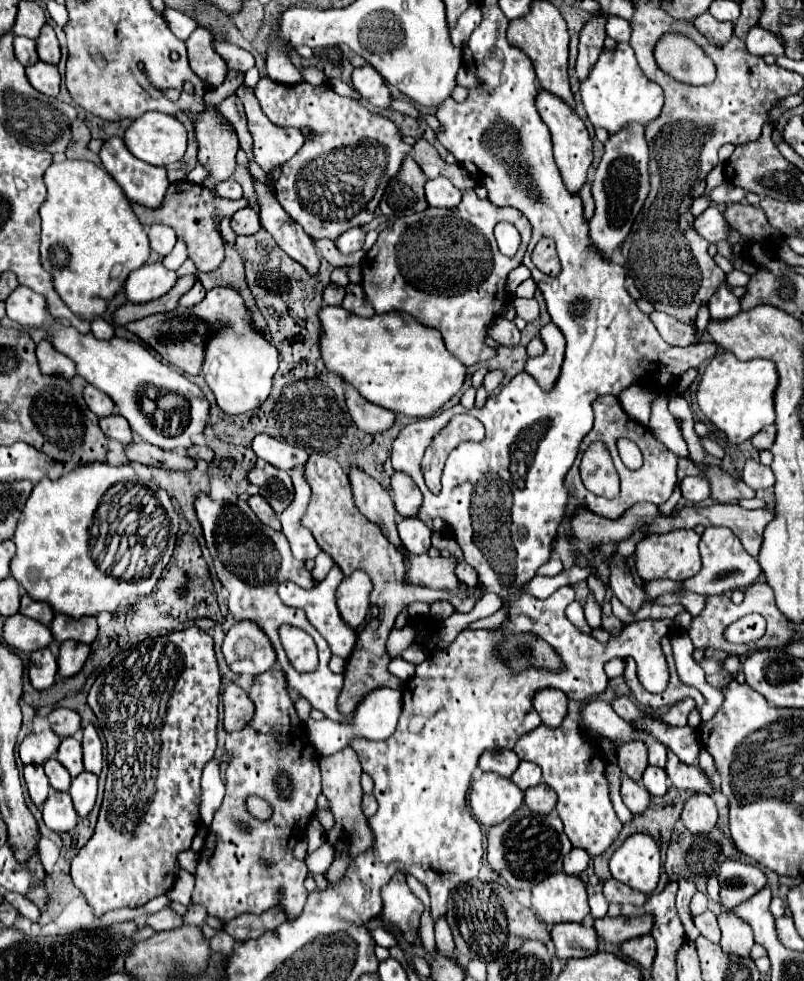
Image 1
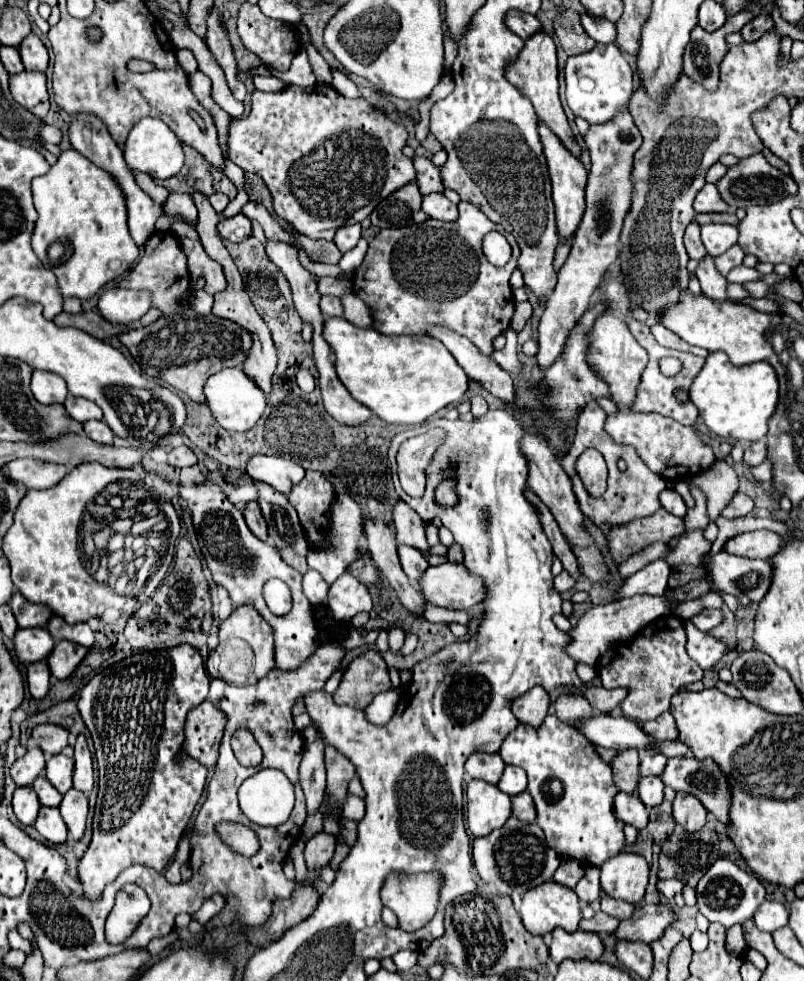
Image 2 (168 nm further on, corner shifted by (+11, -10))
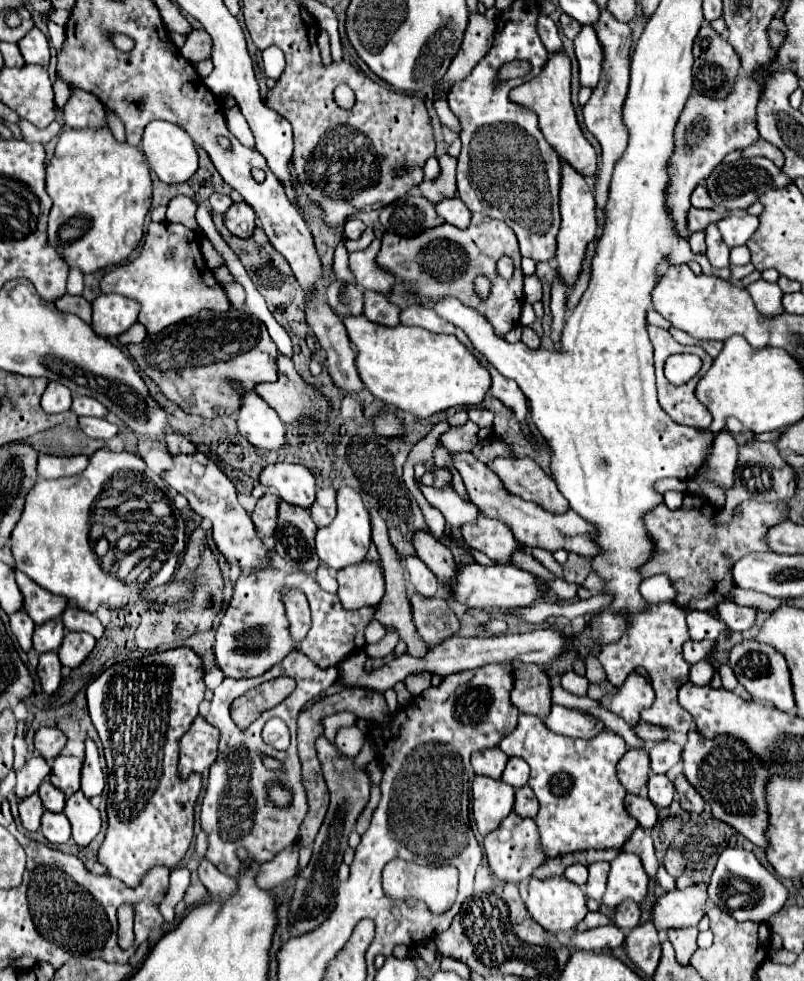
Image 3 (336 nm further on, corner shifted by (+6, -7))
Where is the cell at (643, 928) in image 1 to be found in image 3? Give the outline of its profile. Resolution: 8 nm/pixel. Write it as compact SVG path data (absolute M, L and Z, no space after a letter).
M705 884L665 892L653 908L651 922L657 926L657 930L697 926L697 922L705 916L705 906L707 906Z

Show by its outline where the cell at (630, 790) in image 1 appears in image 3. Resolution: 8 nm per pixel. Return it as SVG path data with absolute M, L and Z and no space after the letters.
M627 794L625 796L625 806L627 806L627 812L633 818L637 818L637 822L643 828L653 828L655 826L655 822L657 822L657 806L649 798Z

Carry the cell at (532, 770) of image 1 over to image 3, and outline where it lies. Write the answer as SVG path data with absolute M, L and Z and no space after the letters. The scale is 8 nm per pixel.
M509 758L501 780L511 784L513 788L525 786L527 780L529 780L529 764L523 758Z

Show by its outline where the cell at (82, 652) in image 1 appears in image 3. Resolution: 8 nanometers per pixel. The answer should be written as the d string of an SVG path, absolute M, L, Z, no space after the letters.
M69 632L63 638L63 644L59 648L59 658L63 660L63 666L77 668L89 652L95 648L95 638L87 632Z

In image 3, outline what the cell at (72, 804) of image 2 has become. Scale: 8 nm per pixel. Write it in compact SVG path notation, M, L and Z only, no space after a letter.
M75 792L67 798L63 814L69 818L73 828L73 842L77 846L87 846L101 830L101 814L93 804L83 796L83 792Z

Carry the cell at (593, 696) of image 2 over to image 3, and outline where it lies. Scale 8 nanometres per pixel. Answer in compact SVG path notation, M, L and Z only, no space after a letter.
M585 654L585 664L587 664L587 680L589 682L601 682L605 678L605 672L603 672L603 666L599 664L597 656L595 654Z

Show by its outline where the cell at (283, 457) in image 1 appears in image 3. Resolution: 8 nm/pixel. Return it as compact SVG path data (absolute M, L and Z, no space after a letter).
M285 462L269 464L261 472L261 484L275 488L285 502L295 506L309 510L311 504L315 502L317 494L315 478L301 464L285 464Z

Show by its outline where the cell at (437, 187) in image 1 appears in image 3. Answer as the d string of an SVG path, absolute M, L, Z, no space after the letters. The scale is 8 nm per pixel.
M451 198L451 200L443 200L441 204L435 206L439 216L445 218L445 222L459 226L459 228L467 228L471 222L471 212L467 210L467 206L459 200L459 198Z

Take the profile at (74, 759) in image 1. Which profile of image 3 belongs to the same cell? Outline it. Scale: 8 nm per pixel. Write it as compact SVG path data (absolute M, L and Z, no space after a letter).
M57 756L51 768L51 782L59 788L67 798L79 790L79 776L81 776L81 758L75 756Z

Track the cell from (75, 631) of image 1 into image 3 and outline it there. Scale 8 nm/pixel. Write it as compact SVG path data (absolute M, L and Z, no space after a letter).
M67 606L67 610L63 612L63 624L67 630L77 630L77 632L89 632L95 638L103 636L103 624L99 622L99 618L91 612L85 612L77 606Z

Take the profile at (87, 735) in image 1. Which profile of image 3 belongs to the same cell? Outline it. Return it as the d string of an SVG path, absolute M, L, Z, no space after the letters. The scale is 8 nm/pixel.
M93 740L85 742L87 746L87 754L85 754L85 762L83 762L83 774L81 774L81 790L87 798L95 798L103 792L105 786L105 776L99 764L99 752Z

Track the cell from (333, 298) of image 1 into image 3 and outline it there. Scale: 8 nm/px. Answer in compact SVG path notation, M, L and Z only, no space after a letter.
M337 280L327 288L327 304L339 316L359 316L363 314L363 290L353 282Z

